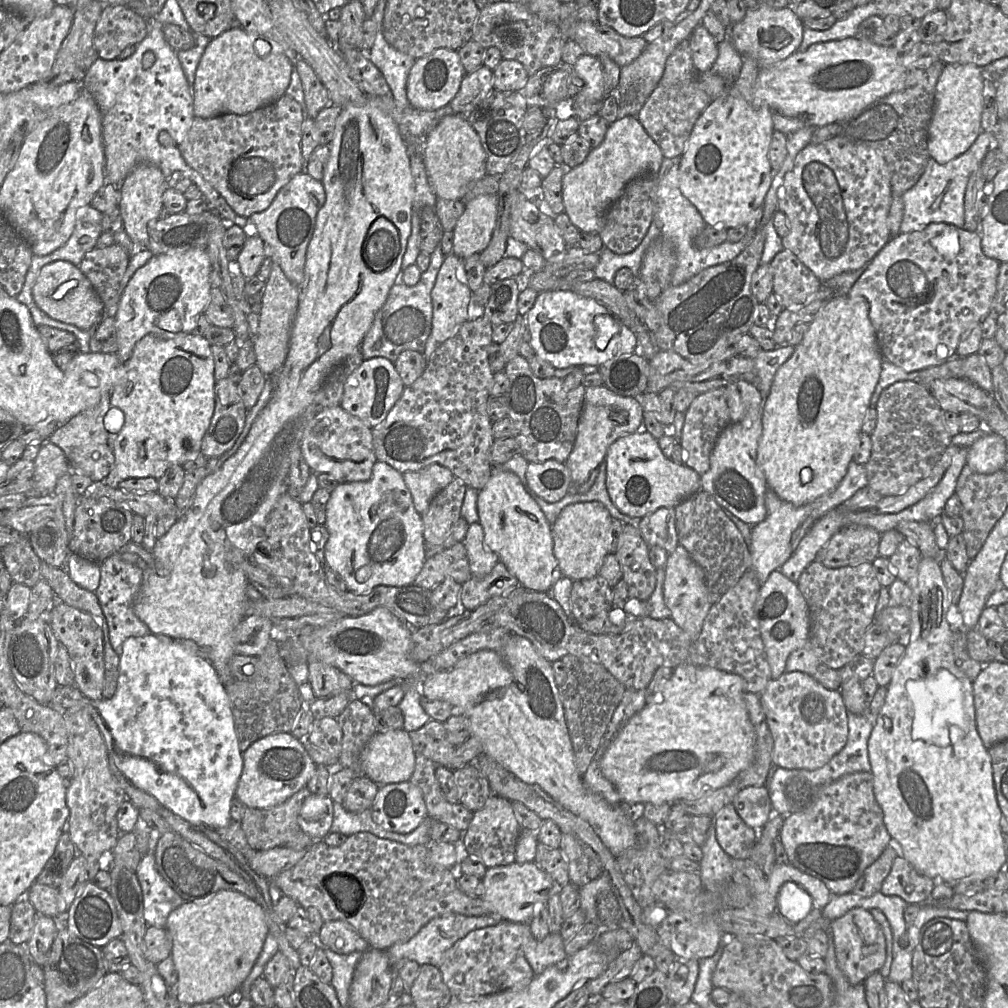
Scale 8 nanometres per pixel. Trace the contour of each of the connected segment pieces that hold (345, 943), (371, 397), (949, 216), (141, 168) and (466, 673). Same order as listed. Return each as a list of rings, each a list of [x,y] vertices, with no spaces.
[[[343,921],[324,922],[317,934],[317,941],[323,947],[328,947],[337,954],[364,952],[370,948],[350,925]]]
[[[383,357],[366,359],[347,378],[340,407],[374,428],[385,420],[389,411],[400,399],[404,387],[400,375],[390,360]]]
[[[981,131],[965,153],[948,163],[939,164],[933,158],[929,158],[919,181],[902,195],[904,214],[900,232],[921,231],[932,223],[947,223],[964,229],[964,198],[969,178],[975,170],[979,169],[986,153],[996,147],[998,146],[994,134]]]
[[[151,164],[137,165],[125,178],[120,189],[119,209],[123,229],[137,249],[146,249],[148,240],[148,223],[159,218],[163,207],[163,194],[168,188],[168,179],[161,170]]]
[[[508,633],[502,639],[502,646],[499,651],[480,650],[473,654],[470,654],[459,660],[450,669],[435,671],[423,676],[421,678],[419,688],[421,690],[423,698],[426,698],[428,700],[446,701],[452,705],[453,715],[465,715],[470,721],[470,735],[475,736],[481,742],[484,754],[498,762],[502,767],[515,775],[522,782],[538,785],[565,809],[587,821],[600,837],[605,846],[615,857],[617,857],[623,851],[635,844],[636,832],[634,822],[632,822],[625,816],[625,814],[621,811],[619,805],[608,803],[601,795],[589,790],[583,782],[582,776],[577,770],[575,754],[565,720],[564,708],[558,693],[558,686],[554,680],[552,663],[548,661],[545,657],[540,655],[528,639],[517,635],[516,633]]]

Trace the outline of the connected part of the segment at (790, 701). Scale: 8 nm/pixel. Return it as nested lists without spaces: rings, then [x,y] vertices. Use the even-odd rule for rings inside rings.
[[[784,672],[759,694],[774,746],[773,764],[786,769],[815,770],[824,766],[848,740],[848,711],[840,690],[830,690],[813,676]]]

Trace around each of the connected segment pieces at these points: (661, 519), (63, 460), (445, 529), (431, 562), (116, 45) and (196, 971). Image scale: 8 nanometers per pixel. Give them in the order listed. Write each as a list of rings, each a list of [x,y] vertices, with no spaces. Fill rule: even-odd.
[[[659,508],[637,521],[637,527],[648,546],[660,546],[668,554],[679,545],[675,508]]]
[[[45,441],[34,461],[32,480],[42,495],[53,493],[58,479],[72,472],[64,452],[51,441]]]
[[[454,477],[431,501],[422,515],[423,537],[427,544],[441,544],[461,517],[467,486]]]
[[[461,542],[436,554],[428,555],[414,580],[414,585],[432,590],[448,577],[460,585],[472,578],[467,551]]]
[[[125,5],[104,6],[94,30],[94,47],[104,60],[114,60],[128,46],[138,45],[148,34],[148,22]]]
[[[220,890],[208,899],[185,901],[169,914],[165,929],[172,939],[171,957],[178,972],[176,997],[189,1005],[225,1000],[240,989],[269,933],[264,909],[233,890]]]

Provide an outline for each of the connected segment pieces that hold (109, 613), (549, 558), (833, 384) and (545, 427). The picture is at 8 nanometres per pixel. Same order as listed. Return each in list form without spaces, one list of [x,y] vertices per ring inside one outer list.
[[[116,554],[100,562],[99,566],[100,579],[95,594],[107,621],[112,647],[120,656],[125,640],[151,633],[148,626],[135,615],[133,610],[142,584],[143,571],[136,565],[122,560]]]
[[[493,467],[487,484],[478,491],[477,510],[485,544],[497,554],[520,585],[536,592],[549,593],[563,576],[553,552],[551,526],[544,513],[525,491],[513,472]]]
[[[848,295],[836,296],[818,311],[814,320],[809,324],[809,329],[802,342],[795,347],[792,356],[778,368],[762,409],[763,430],[757,449],[757,465],[763,472],[767,487],[773,490],[780,499],[796,506],[805,505],[831,493],[843,480],[860,442],[864,416],[870,407],[871,397],[879,381],[882,361],[883,355],[878,345],[875,329],[869,318],[869,303],[865,298],[849,297]]]
[[[521,355],[505,364],[504,373],[508,378],[508,388],[504,394],[507,416],[516,429],[515,440],[520,446],[521,455],[528,463],[547,460],[565,463],[575,444],[585,387],[581,384],[572,389],[566,388],[563,380],[555,377],[539,379]]]

